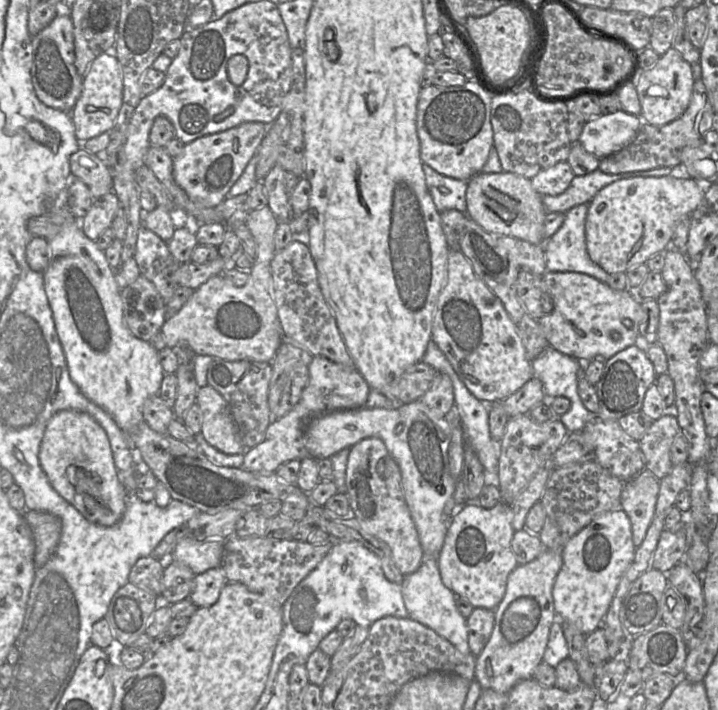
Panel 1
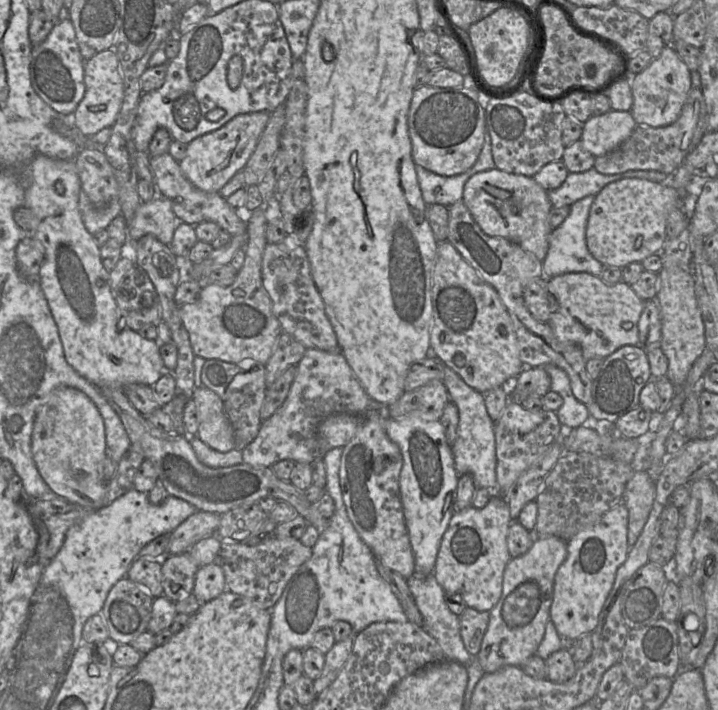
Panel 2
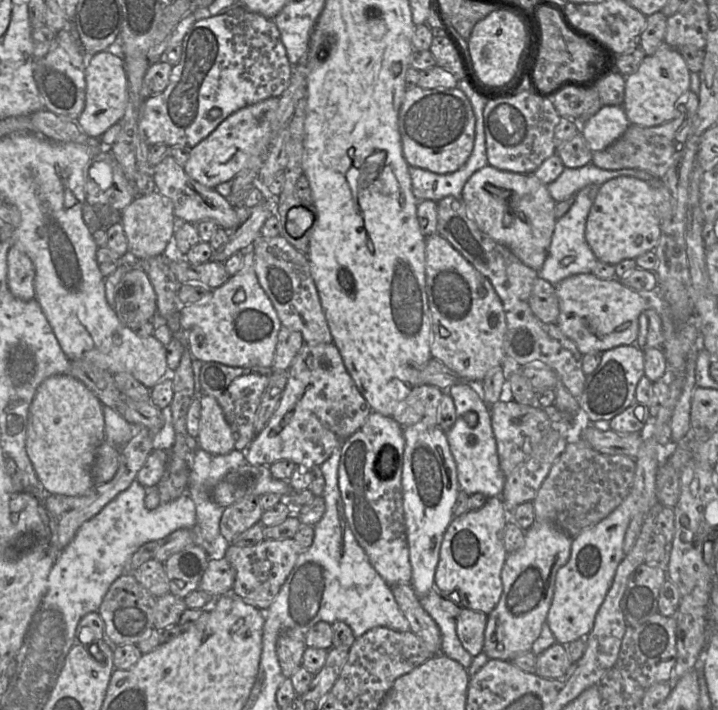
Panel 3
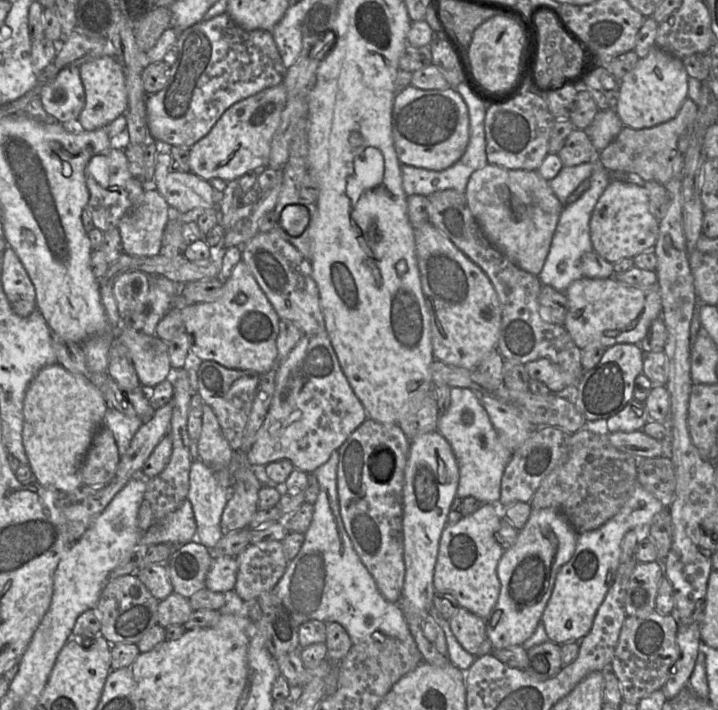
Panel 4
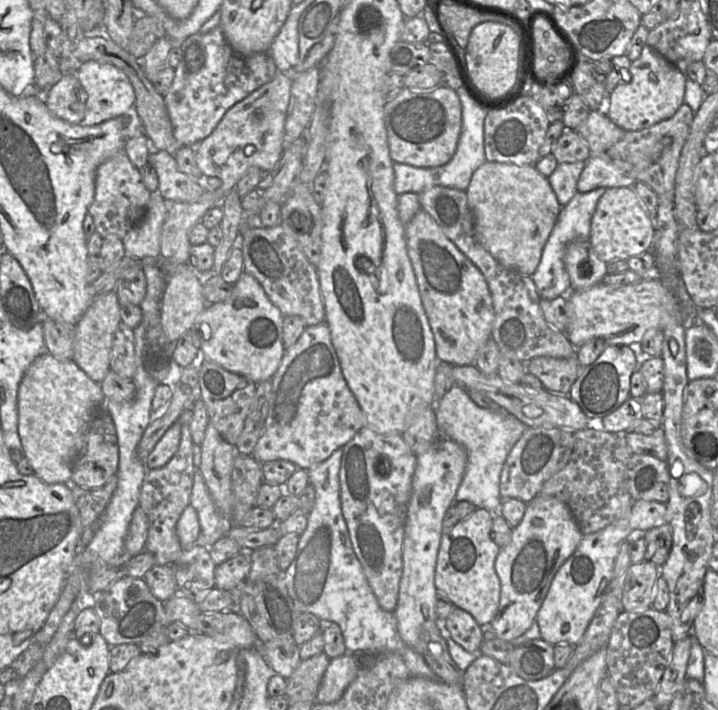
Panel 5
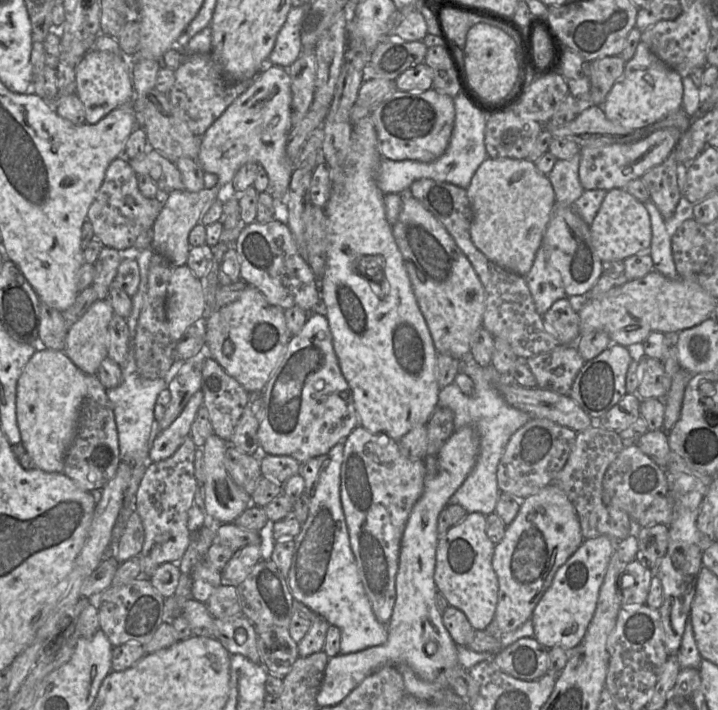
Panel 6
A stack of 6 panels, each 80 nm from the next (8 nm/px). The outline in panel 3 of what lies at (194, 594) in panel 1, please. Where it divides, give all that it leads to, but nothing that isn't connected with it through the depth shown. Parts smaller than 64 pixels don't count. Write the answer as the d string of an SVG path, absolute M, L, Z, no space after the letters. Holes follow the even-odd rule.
M219 544L218 552L209 559L207 569L197 590L206 592L214 597L220 597L232 592L235 570L228 560L224 558L224 550L227 545L229 544Z

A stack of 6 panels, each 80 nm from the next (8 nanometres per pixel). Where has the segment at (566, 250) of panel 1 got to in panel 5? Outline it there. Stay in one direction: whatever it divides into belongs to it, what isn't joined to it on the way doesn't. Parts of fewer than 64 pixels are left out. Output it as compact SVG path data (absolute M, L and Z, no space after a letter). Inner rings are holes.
M600 187L588 192L577 192L568 204L562 207L555 226L544 246L540 263L531 276L541 299L552 300L559 296L567 296L569 299L569 292L573 289L564 264L566 247L575 240L589 240L591 219L598 201L606 189Z

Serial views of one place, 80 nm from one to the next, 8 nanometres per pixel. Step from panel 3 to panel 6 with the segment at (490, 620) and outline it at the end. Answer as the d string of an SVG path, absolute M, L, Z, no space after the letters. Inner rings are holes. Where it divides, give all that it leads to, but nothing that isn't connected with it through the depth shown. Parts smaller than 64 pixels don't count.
M554 483L521 501L516 518L506 527L502 541L495 545L492 558L492 567L498 579L498 603L494 620L501 634L513 632L531 619L536 605L551 586L556 572L577 551L583 540L573 504Z

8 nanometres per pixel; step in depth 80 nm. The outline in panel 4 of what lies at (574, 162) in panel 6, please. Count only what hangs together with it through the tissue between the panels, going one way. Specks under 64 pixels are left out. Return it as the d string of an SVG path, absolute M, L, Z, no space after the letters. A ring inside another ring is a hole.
M597 160L575 166L563 166L560 172L549 181L551 189L563 205L581 182L591 177L596 162Z

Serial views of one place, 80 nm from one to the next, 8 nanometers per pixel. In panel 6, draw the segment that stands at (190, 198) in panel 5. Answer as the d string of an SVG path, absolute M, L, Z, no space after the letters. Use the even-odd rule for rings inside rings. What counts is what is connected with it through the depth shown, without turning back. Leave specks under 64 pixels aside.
M149 147L141 156L127 159L137 175L148 175L156 183L161 196L175 190L183 190L184 185L176 163Z

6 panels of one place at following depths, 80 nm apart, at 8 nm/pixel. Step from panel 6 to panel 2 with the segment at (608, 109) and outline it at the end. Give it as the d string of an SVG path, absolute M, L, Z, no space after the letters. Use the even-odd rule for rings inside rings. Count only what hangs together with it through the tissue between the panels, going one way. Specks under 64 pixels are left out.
M667 45L643 71L629 77L633 94L630 113L638 126L661 127L678 119L692 85L690 70L673 45Z

